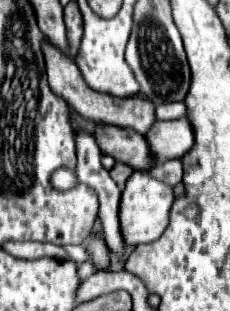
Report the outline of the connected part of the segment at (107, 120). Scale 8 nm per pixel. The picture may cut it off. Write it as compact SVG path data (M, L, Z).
M44 45L44 57L46 57L46 67L48 67L48 83L52 93L62 97L78 115L82 115L88 121L102 123L102 125L116 125L124 129L134 129L140 135L146 135L150 127L156 123L156 107L148 97L128 97L128 99L118 99L118 97L108 97L104 93L96 93L84 83L84 77L80 77L76 63L70 57L64 57L58 49L52 49L52 45Z

